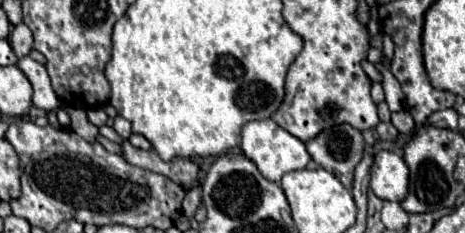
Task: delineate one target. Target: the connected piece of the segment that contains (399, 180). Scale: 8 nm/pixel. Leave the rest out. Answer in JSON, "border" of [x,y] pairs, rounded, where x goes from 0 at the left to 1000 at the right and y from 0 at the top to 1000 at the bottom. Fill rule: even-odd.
{"border":[[[813,648],[796,717],[796,811],[822,863],[869,863],[877,837],[877,708],[847,648]]]}

